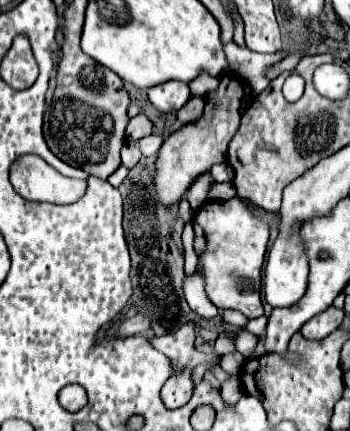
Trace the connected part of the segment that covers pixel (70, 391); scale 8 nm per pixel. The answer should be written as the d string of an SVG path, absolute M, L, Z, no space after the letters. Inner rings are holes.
M67 385L63 391L61 391L61 397L59 397L63 409L67 411L79 411L87 405L87 393L81 385Z

